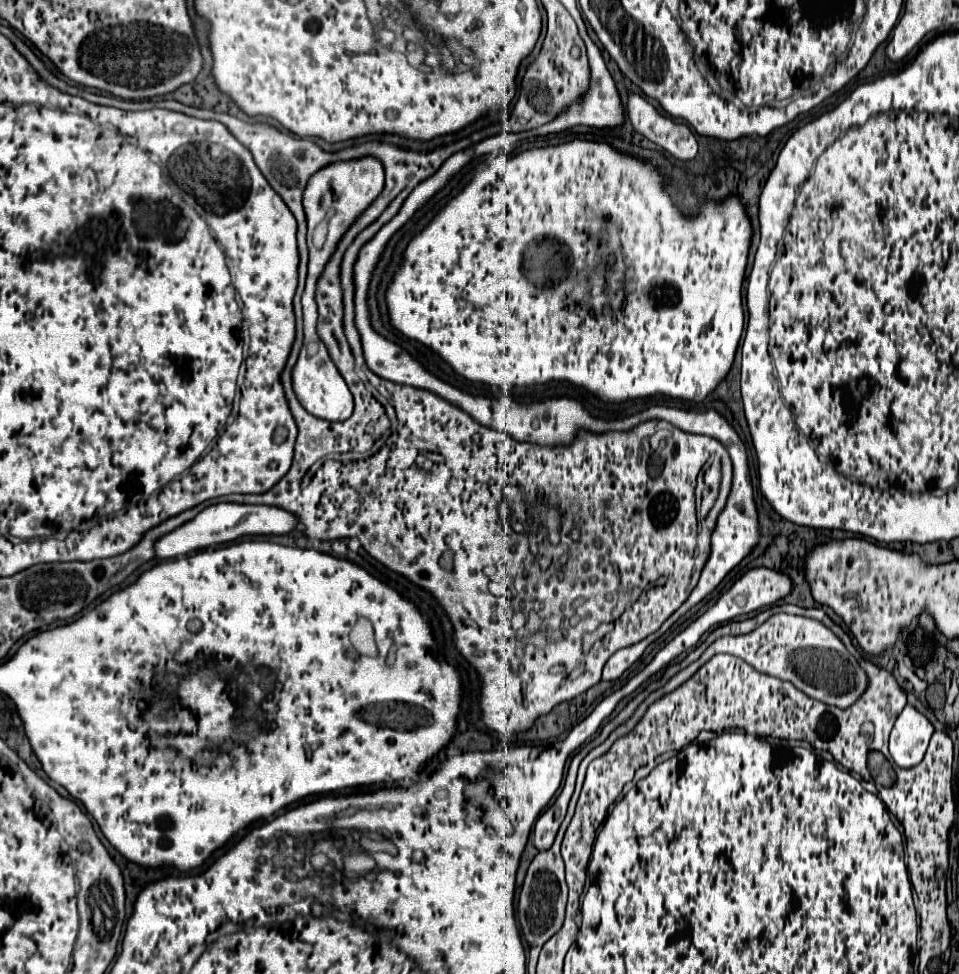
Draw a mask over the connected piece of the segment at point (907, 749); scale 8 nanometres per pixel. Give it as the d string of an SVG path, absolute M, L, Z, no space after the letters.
M907 704L899 714L889 738L889 752L893 762L899 768L917 766L925 756L931 734L933 734L931 722L921 712Z

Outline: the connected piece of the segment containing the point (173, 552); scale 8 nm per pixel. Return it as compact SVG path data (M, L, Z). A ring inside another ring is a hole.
M219 502L219 504L207 506L193 520L181 524L173 532L157 538L153 544L153 550L155 550L157 558L179 558L179 556L187 556L191 552L197 552L197 550L203 550L203 548L209 548L215 544L231 542L231 540L237 540L237 538L249 536L249 534L289 534L291 530L295 530L299 526L297 520L299 518L293 512L287 512L277 506Z

